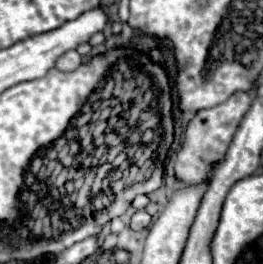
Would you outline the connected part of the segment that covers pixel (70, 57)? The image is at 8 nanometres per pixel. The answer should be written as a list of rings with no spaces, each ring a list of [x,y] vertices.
[[[70,50],[70,52],[66,52],[62,58],[58,58],[56,68],[62,70],[62,72],[72,72],[72,70],[76,70],[80,64],[82,64],[82,56],[80,56],[76,50]]]

